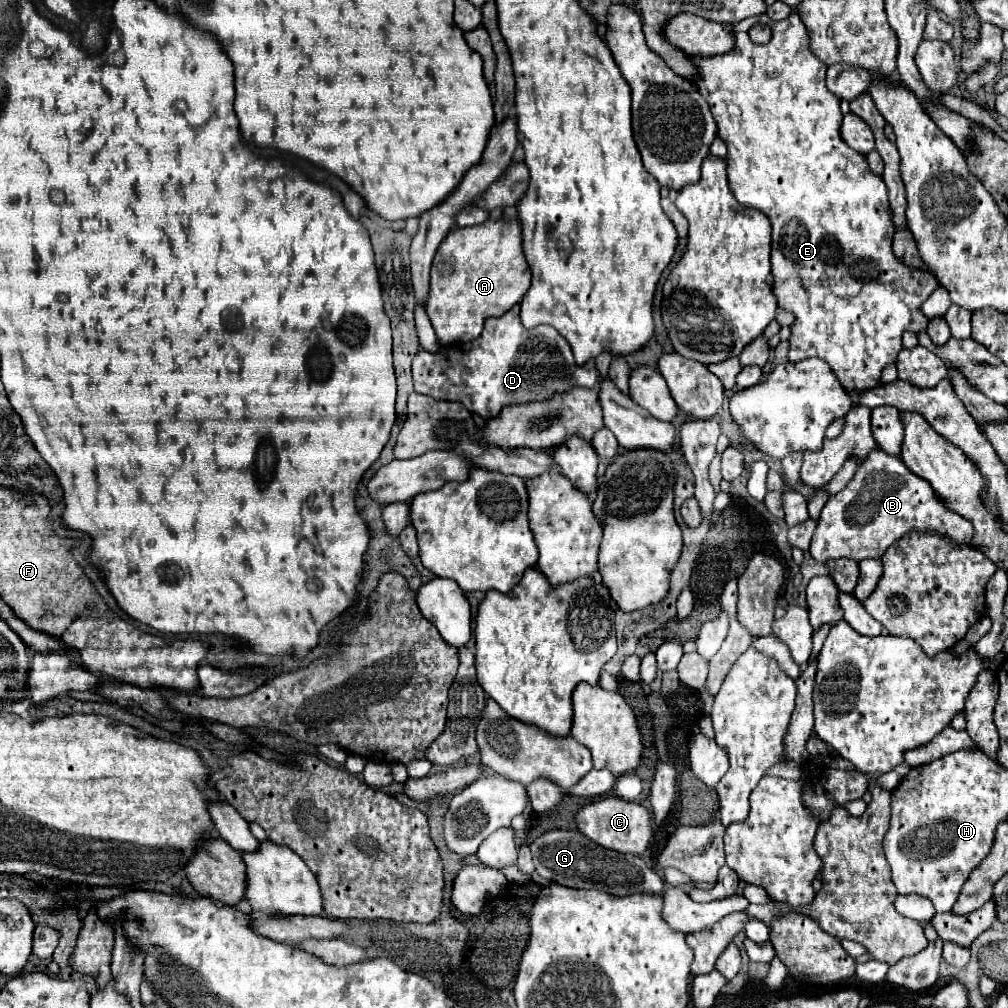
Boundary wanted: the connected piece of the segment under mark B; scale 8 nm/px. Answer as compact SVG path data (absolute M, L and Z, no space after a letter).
M874 450L858 464L848 486L830 496L822 508L812 536L810 556L820 564L838 558L854 558L858 562L864 558L880 558L898 536L904 536L914 528L934 528L934 532L942 532L952 540L970 546L972 524L950 512L944 502L936 498L930 484L912 474L900 456L886 456L882 450Z

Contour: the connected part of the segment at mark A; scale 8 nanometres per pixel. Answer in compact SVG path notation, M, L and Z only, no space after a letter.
M486 220L484 224L468 228L452 228L442 240L434 262L430 280L430 298L426 302L426 314L436 330L440 344L470 342L482 334L484 322L492 316L500 318L512 306L516 306L528 292L532 272L522 250L522 226L520 220Z

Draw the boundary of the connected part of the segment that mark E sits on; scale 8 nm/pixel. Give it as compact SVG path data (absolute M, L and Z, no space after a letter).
M792 12L790 18L782 20L782 22L770 22L772 28L772 40L764 46L764 44L754 44L748 36L748 30L758 24L762 20L762 16L752 16L746 18L742 22L734 22L732 26L732 38L734 38L734 48L726 54L718 54L718 56L692 56L692 64L696 66L698 74L694 76L694 84L700 90L700 94L704 96L704 100L710 104L712 116L718 124L718 136L724 140L724 144L728 146L728 156L726 156L726 166L728 166L728 184L730 184L730 192L734 194L734 198L742 204L742 206L750 206L756 208L760 212L764 212L770 218L772 224L772 276L774 276L774 284L772 284L772 292L778 298L778 306L792 312L796 316L796 322L792 324L792 336L790 336L790 352L788 352L788 360L790 362L800 362L812 356L824 358L830 366L834 366L834 372L840 380L840 384L844 386L844 390L848 392L852 406L860 406L860 396L866 390L878 388L882 386L882 370L886 364L892 364L898 356L898 352L902 350L902 332L904 330L912 330L912 332L922 332L926 330L926 316L920 312L920 304L934 292L934 288L938 286L938 282L934 280L932 274L926 272L914 272L912 268L906 268L906 264L902 264L894 252L892 252L892 236L894 236L894 226L890 224L890 206L888 206L888 190L886 184L880 176L874 176L866 164L866 158L852 150L848 144L844 144L844 140L840 138L840 122L842 120L842 110L840 110L840 100L838 96L834 96L832 92L828 92L826 88L826 64L820 62L816 58L816 54L810 50L810 34L806 32L808 28L804 26L804 22L800 20L800 16L796 12Z

